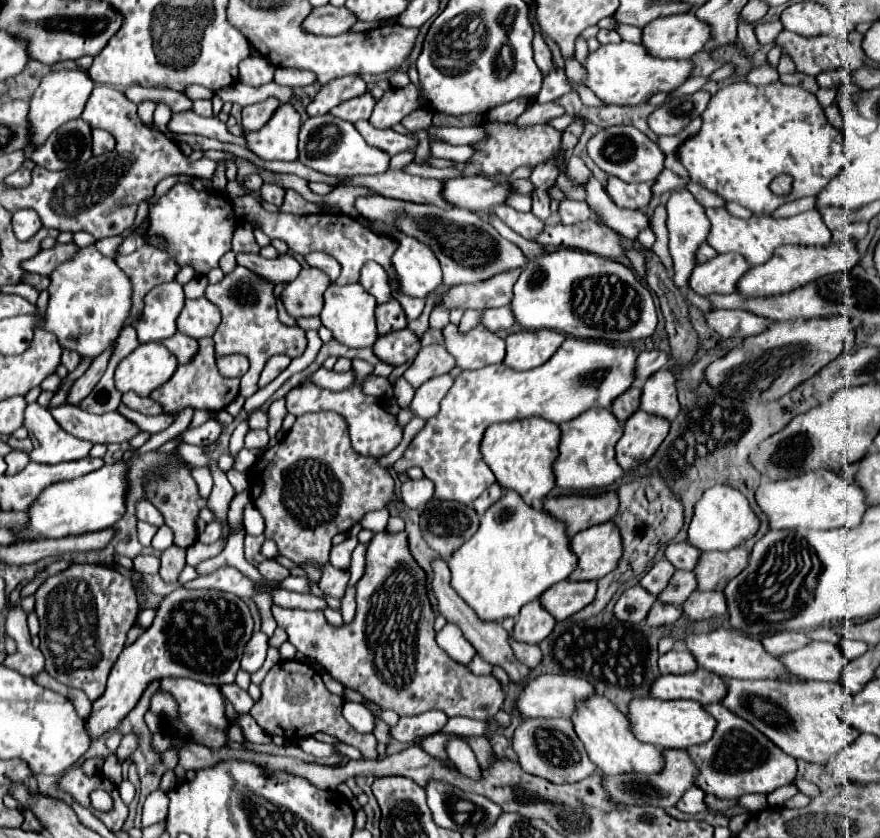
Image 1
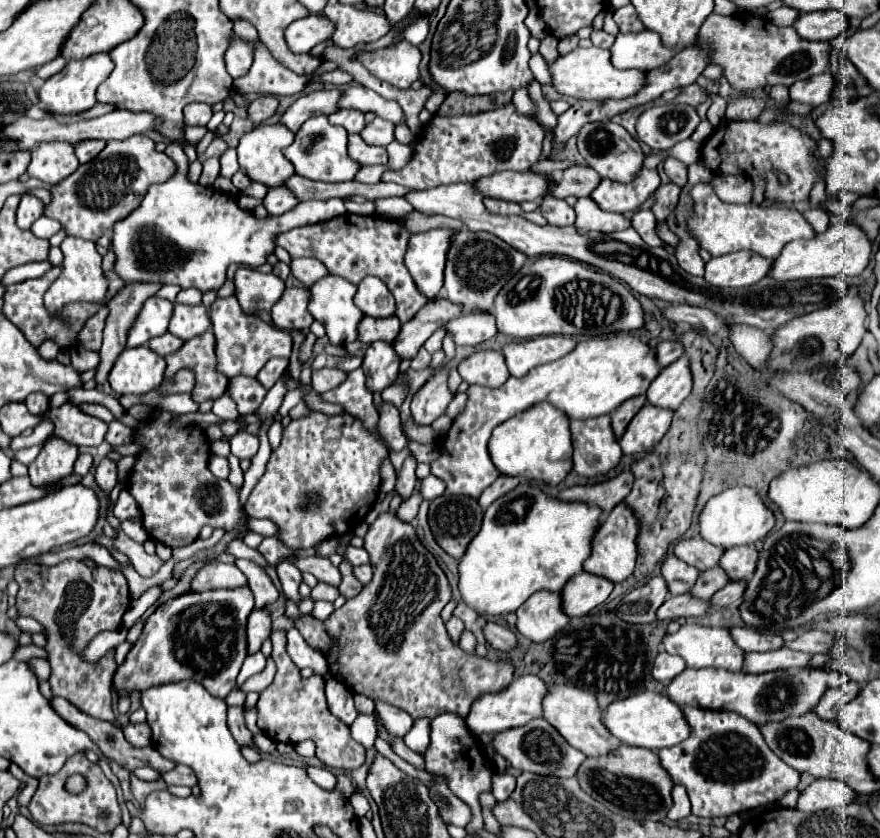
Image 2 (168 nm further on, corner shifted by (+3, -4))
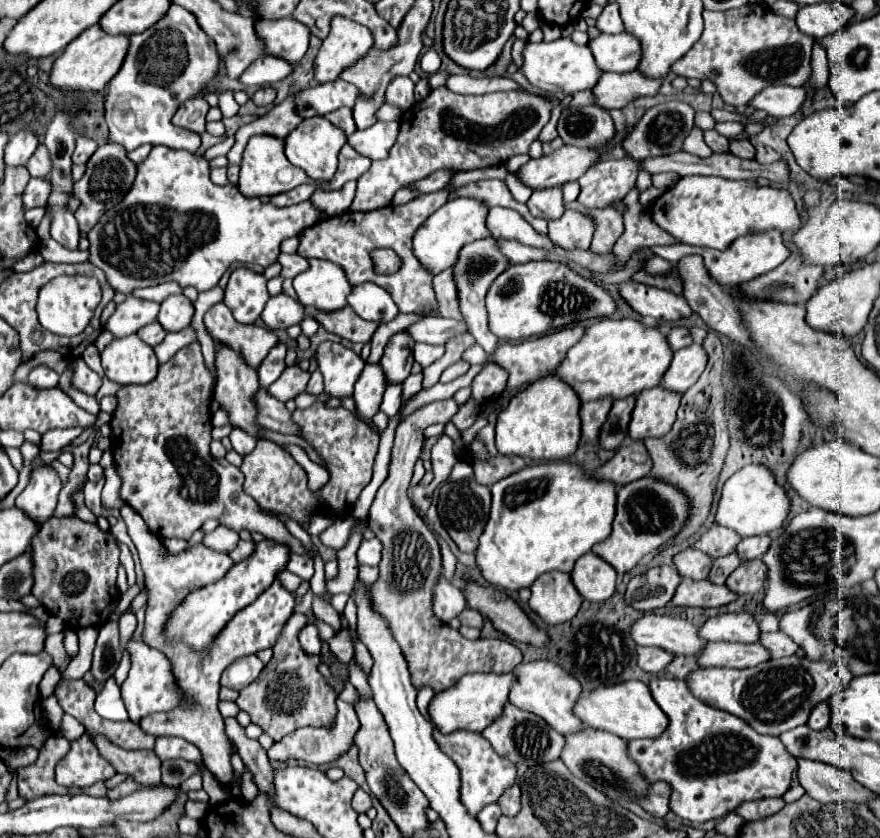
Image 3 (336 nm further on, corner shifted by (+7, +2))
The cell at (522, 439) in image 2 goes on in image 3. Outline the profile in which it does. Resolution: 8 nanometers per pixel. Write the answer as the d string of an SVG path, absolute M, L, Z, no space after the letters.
M546 376L516 394L496 420L496 448L502 456L522 456L530 460L566 460L576 452L580 436L580 400L560 378Z

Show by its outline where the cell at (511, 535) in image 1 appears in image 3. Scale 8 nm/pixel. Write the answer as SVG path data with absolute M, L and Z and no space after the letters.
M574 464L526 466L490 490L492 510L476 548L476 566L490 586L518 592L530 588L544 572L570 572L580 556L610 534L616 510L614 484L586 478Z

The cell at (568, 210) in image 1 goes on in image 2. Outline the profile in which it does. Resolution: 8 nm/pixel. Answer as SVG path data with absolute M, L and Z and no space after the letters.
M552 194L540 200L540 212L548 220L548 224L554 224L554 226L572 226L576 220L572 206L568 206L560 198L554 198Z

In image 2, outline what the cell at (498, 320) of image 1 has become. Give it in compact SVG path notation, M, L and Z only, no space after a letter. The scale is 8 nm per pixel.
M460 314L446 322L444 330L454 338L456 346L478 346L498 332L492 314Z

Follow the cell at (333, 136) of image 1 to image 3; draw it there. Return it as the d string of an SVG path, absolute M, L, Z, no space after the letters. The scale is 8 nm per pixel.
M312 116L302 120L288 136L286 136L286 146L284 154L286 158L302 168L310 178L314 180L330 180L336 172L336 154L340 148L346 144L346 134L340 128L334 128L324 116Z

